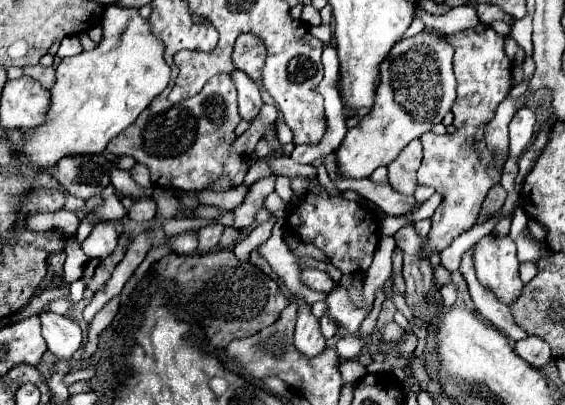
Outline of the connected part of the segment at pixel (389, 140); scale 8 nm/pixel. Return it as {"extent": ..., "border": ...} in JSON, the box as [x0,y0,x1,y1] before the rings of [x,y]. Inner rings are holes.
{"extent":[335,34,455,178],"border":[[[417,34],[413,38],[405,38],[397,42],[391,52],[385,56],[383,64],[379,64],[381,72],[381,86],[377,88],[377,110],[373,106],[371,114],[361,118],[361,122],[347,130],[343,142],[335,150],[335,162],[339,168],[339,174],[345,178],[369,178],[371,172],[379,166],[387,166],[395,160],[395,156],[415,138],[419,138],[423,132],[431,130],[435,124],[443,120],[443,116],[451,110],[455,102],[455,76],[451,68],[453,60],[453,48],[447,44],[445,38],[431,36],[431,34]]]}

